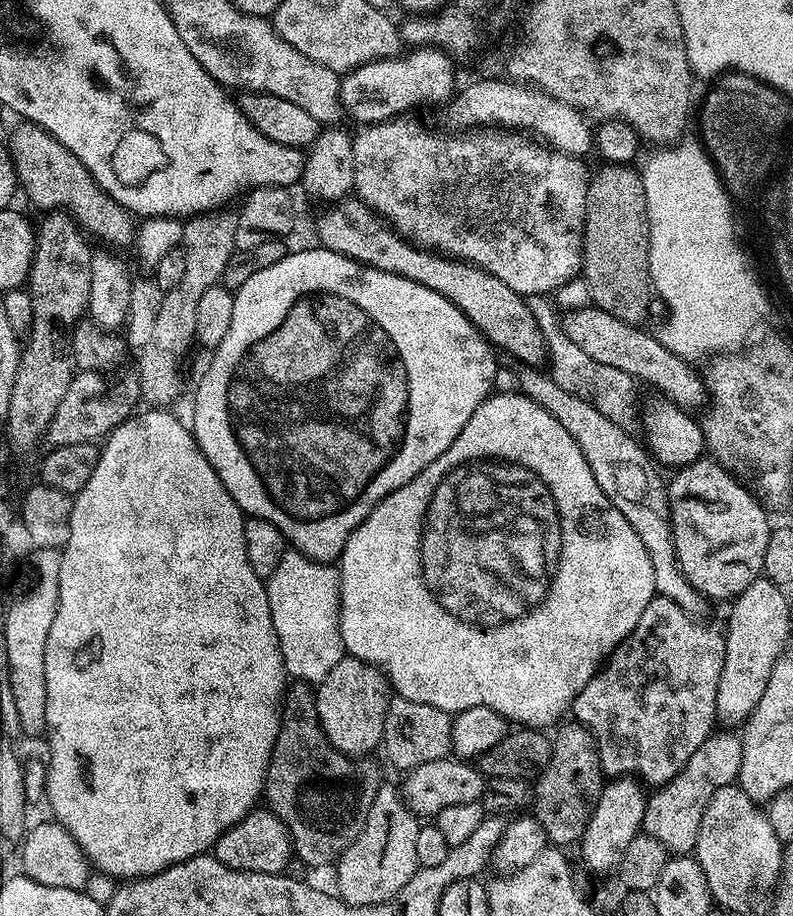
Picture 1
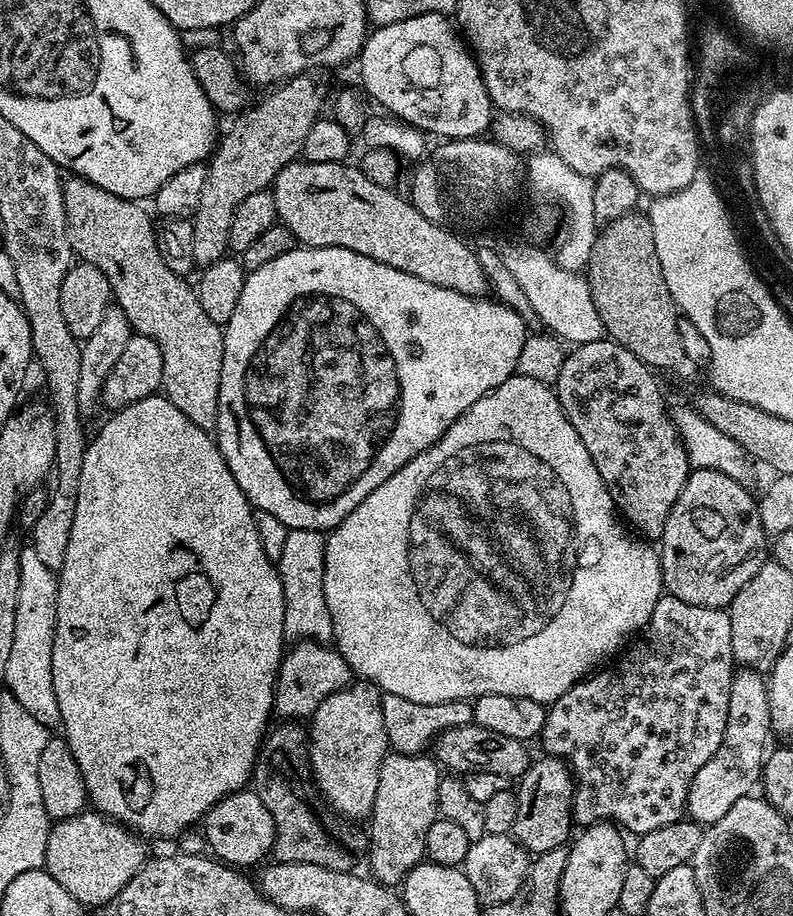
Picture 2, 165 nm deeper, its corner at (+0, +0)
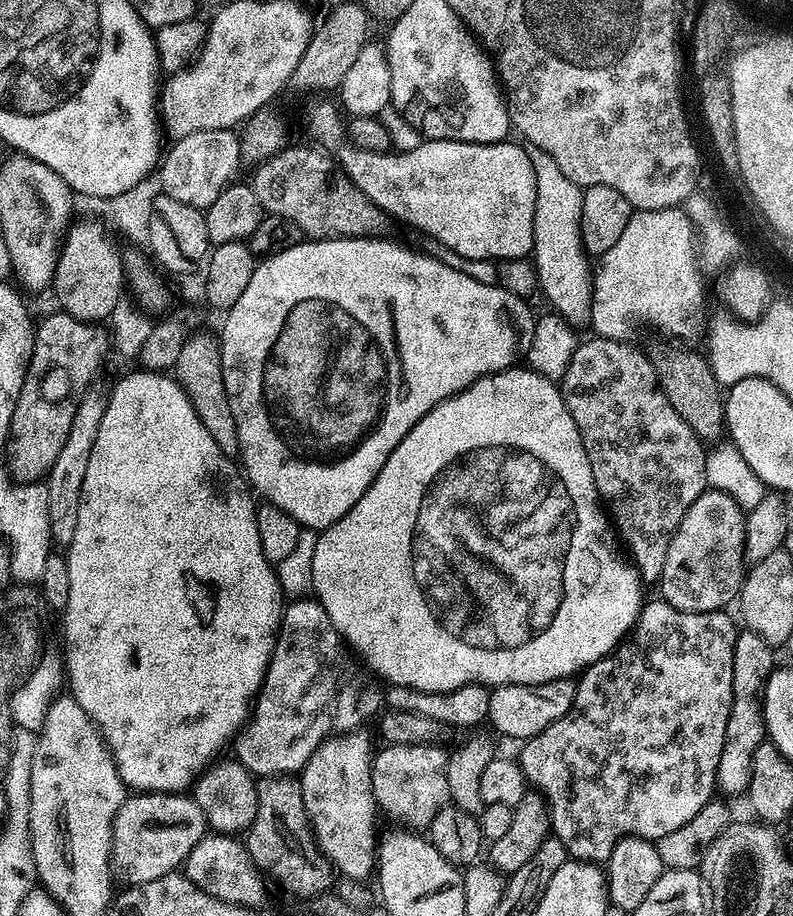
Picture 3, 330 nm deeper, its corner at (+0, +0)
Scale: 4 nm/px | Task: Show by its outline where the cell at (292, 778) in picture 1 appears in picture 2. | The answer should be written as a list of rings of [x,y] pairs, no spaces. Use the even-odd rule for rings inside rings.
[[[280,722],[275,728],[276,725],[265,735],[256,753],[250,781],[266,810],[270,810],[270,818],[274,818],[276,837],[272,852],[275,859],[282,864],[313,864],[326,866],[326,870],[353,871],[352,852],[344,845],[351,842],[351,834],[342,833],[340,841],[324,821],[325,809],[312,771],[309,729],[300,722]]]

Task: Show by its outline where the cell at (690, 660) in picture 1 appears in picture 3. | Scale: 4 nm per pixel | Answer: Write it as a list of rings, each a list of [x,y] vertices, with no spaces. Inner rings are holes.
[[[653,598],[649,604],[647,601],[640,609],[640,617],[636,620],[635,628],[628,633],[626,639],[617,644],[609,656],[604,656],[579,673],[572,709],[562,714],[558,722],[550,722],[546,730],[519,745],[518,763],[524,771],[524,778],[544,797],[544,802],[548,806],[548,817],[552,820],[551,831],[560,839],[562,846],[566,846],[571,859],[603,865],[610,858],[617,841],[624,835],[641,836],[643,840],[653,842],[666,838],[666,834],[686,826],[686,822],[690,822],[690,818],[694,818],[694,814],[698,814],[698,810],[702,810],[702,806],[706,806],[708,801],[717,795],[718,758],[722,758],[726,722],[730,718],[734,682],[734,646],[738,635],[737,621],[735,619],[732,621],[728,614],[724,610],[683,612],[659,598]]]

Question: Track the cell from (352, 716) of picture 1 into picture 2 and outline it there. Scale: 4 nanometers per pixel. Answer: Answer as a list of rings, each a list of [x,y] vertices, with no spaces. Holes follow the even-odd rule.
[[[363,678],[353,679],[342,690],[330,694],[314,710],[310,718],[310,751],[312,771],[317,789],[327,807],[352,820],[371,817],[374,794],[378,790],[380,767],[390,749],[386,738],[386,722],[382,722],[382,693],[375,684]]]

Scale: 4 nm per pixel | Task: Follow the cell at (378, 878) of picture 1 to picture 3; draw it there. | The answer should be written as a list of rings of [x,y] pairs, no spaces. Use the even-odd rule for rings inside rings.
[[[429,742],[418,746],[384,746],[372,758],[372,793],[377,809],[402,820],[412,830],[427,829],[438,810],[450,804],[450,785],[446,783],[448,752],[438,745]]]

